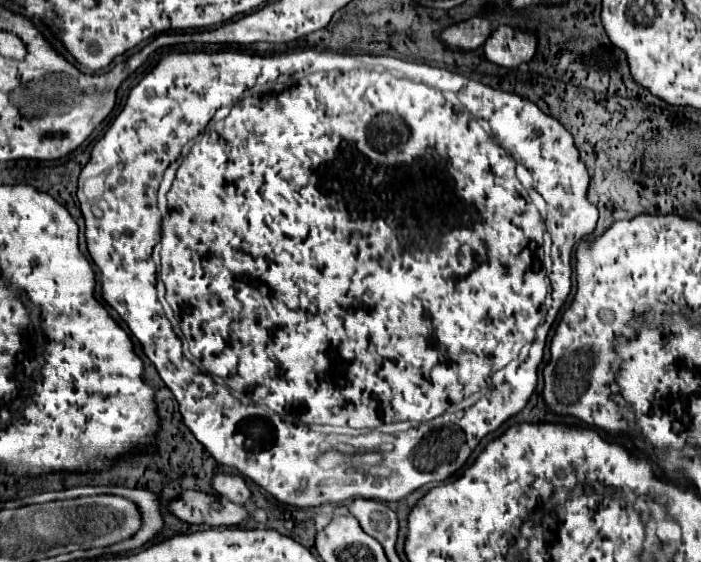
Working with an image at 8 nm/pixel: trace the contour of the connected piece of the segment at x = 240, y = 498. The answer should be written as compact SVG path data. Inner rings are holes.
M218 473L218 475L214 477L212 487L214 487L222 497L232 497L232 501L238 503L238 505L244 505L244 503L252 497L246 481L244 481L240 475L224 475L224 473Z

